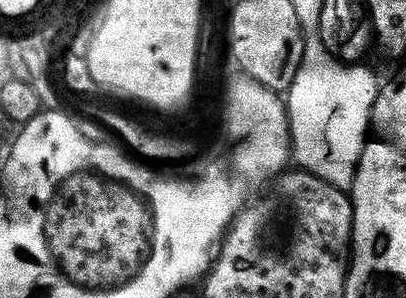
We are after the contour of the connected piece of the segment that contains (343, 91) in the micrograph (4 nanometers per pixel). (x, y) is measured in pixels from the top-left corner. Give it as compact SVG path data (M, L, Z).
M331 57L328 62L324 62L324 58L312 58L312 62L307 65L301 63L286 91L290 150L294 155L294 162L296 158L295 165L332 186L351 187L352 177L356 175L356 165L370 134L372 105L376 103L377 93L378 81L364 64L345 64L335 57Z

